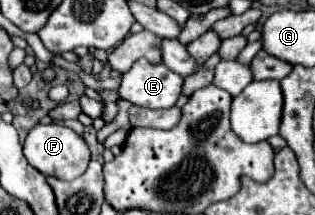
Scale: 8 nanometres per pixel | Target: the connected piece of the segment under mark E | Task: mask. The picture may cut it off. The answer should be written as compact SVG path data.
M140 59L122 75L118 95L138 107L166 109L174 107L180 97L182 81L184 79L164 63L152 65L146 59Z

